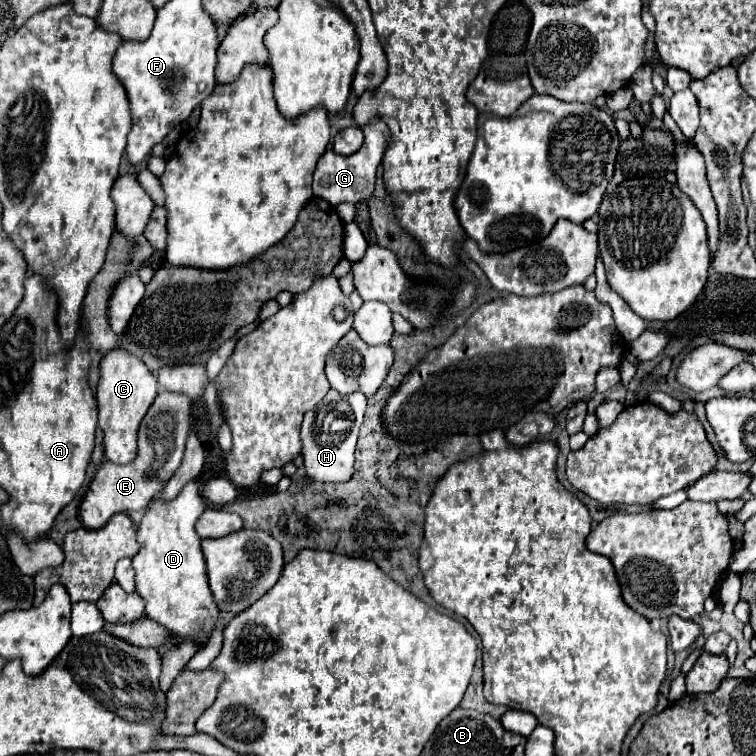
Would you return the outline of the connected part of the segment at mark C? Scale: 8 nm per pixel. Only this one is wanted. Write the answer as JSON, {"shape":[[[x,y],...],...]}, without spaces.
{"shape":[[[112,349],[102,357],[98,381],[98,425],[104,431],[104,459],[116,465],[128,465],[138,455],[138,429],[148,413],[148,407],[158,395],[156,375],[150,373],[140,359],[126,355],[122,349]]]}

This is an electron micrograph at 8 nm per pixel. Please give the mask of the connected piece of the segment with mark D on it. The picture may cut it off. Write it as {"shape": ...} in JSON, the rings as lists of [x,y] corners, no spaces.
{"shape":[[[198,481],[186,485],[170,503],[152,499],[138,527],[140,551],[132,559],[136,571],[136,593],[144,599],[146,617],[168,629],[168,633],[176,635],[180,641],[192,641],[194,637],[198,647],[208,643],[208,635],[220,617],[212,591],[208,591],[204,555],[194,531],[194,523],[204,509],[206,503],[198,491]]]}

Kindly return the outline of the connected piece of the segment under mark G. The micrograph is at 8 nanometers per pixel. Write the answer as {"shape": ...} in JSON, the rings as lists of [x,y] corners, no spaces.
{"shape":[[[374,119],[374,123],[364,125],[364,145],[360,147],[360,151],[356,151],[350,157],[340,157],[334,151],[326,151],[314,171],[314,195],[332,203],[332,205],[340,205],[340,203],[358,203],[358,201],[366,201],[372,197],[374,193],[374,183],[376,183],[376,169],[382,161],[382,155],[386,151],[388,145],[388,127],[380,121]]]}

